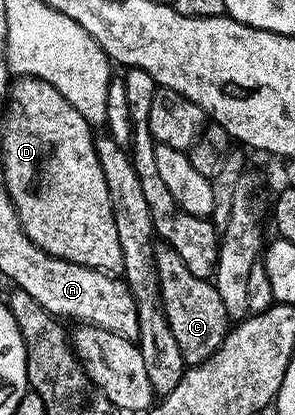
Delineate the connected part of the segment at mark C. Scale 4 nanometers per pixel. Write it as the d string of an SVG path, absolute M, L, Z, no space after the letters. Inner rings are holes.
M158 248L154 265L158 271L161 306L171 327L171 335L175 335L175 343L179 343L186 366L203 363L221 346L231 328L231 318L223 299L219 299L217 286L212 280L191 275L174 249Z

